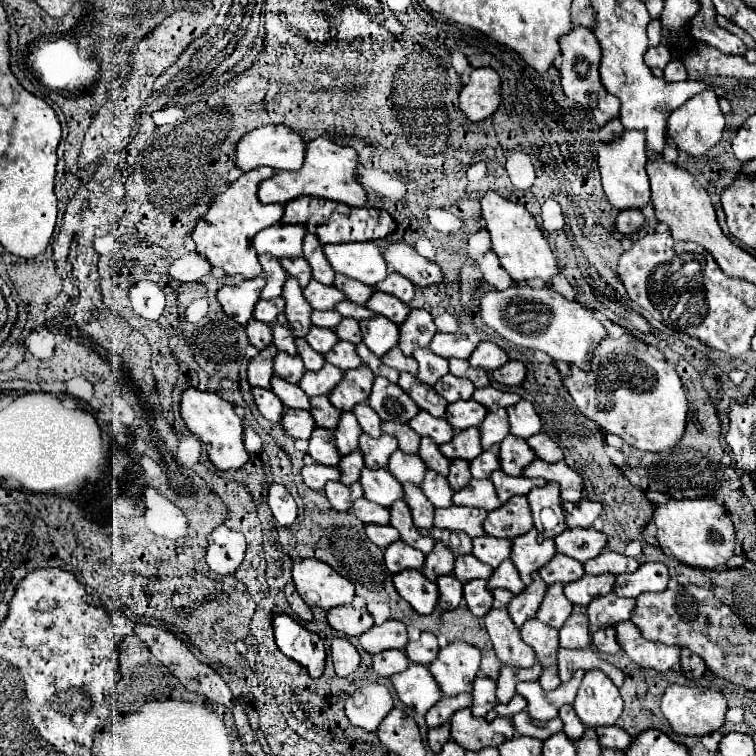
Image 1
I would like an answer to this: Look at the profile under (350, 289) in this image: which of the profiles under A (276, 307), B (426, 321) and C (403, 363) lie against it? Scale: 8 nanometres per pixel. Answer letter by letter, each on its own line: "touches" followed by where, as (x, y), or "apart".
A: apart
B: apart
C: apart

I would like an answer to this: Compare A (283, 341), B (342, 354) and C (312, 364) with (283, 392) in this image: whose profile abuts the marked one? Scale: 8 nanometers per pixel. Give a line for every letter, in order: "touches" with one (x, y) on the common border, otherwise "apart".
A: apart
B: apart
C: apart

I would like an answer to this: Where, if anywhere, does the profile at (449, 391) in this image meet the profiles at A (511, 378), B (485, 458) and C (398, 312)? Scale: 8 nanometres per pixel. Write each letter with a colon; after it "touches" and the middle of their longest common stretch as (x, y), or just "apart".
A: apart
B: apart
C: apart

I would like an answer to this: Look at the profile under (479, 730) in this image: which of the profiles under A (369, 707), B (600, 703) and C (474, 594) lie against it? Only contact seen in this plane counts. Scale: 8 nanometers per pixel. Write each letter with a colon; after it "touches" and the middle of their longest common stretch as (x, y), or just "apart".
A: apart
B: apart
C: apart

